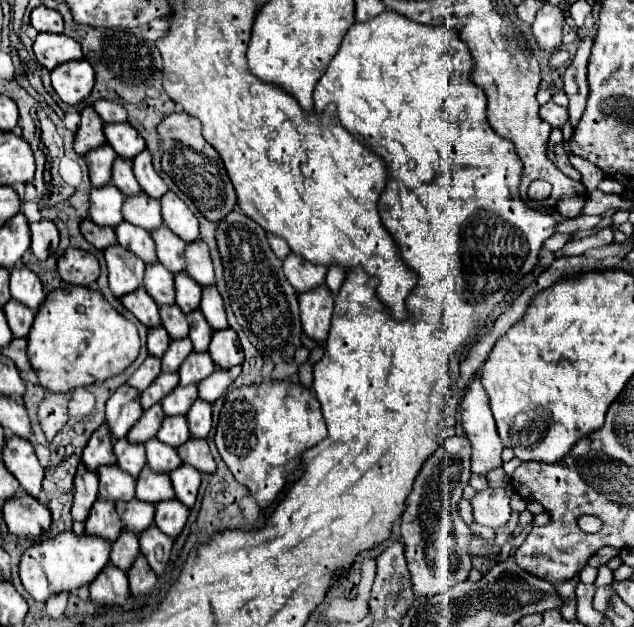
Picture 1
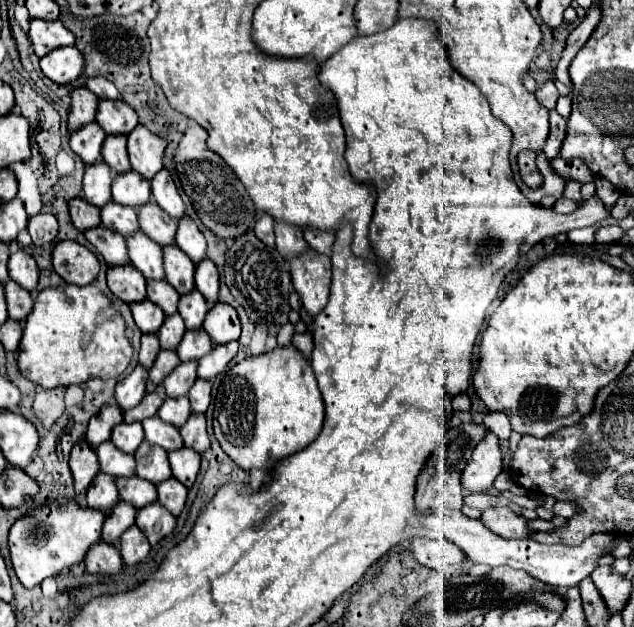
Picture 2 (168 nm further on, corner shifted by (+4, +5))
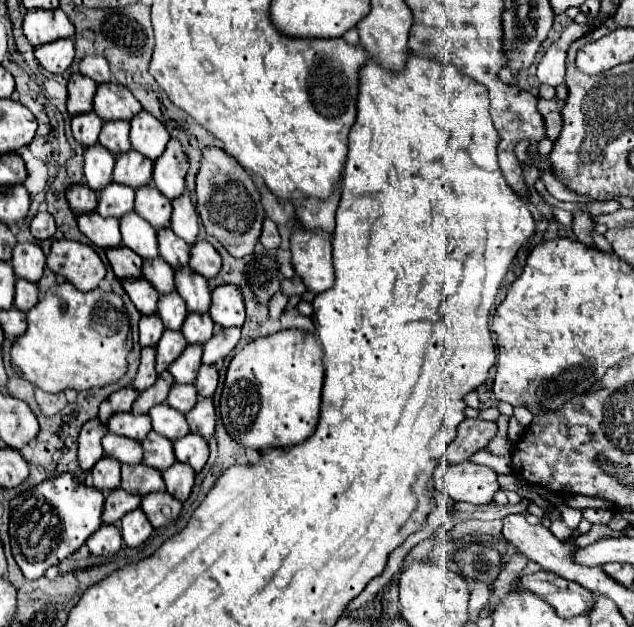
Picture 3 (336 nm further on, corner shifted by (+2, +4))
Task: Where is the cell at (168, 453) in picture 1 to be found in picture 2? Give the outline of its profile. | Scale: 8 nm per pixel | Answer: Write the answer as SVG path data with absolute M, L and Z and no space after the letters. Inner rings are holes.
M150 417L142 421L144 427L144 439L150 445L160 445L164 451L176 451L182 449L182 437L176 427L166 425L158 417Z

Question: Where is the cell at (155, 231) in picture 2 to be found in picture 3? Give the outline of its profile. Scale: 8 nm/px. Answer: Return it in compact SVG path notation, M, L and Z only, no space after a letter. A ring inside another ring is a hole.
M154 184L138 188L134 210L142 218L146 218L156 230L170 224L170 214L172 214L170 200L164 194L160 194L160 190Z

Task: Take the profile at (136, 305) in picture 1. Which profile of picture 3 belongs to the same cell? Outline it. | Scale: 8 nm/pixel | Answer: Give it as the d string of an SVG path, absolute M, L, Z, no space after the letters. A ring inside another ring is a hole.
M116 246L114 250L106 250L106 256L118 278L142 274L142 258L138 258L138 254L134 254L130 248Z

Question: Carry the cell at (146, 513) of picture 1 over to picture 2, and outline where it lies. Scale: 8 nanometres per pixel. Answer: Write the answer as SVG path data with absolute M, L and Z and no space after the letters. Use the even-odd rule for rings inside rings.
M136 475L116 479L116 487L118 487L120 499L134 505L136 509L142 509L144 505L150 505L150 503L154 503L158 499L156 485L152 485L150 481L138 479Z

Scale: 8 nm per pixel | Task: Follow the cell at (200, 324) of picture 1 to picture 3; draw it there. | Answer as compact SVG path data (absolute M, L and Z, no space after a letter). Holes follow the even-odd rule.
M174 270L176 292L186 300L190 312L208 312L210 308L210 288L208 280L202 274L194 274L194 270Z

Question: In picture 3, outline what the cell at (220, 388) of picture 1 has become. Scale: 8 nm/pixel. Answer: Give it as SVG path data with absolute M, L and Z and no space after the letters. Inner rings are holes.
M216 328L210 342L206 342L206 346L204 346L202 362L204 364L218 364L222 358L226 358L234 350L238 340L240 340L240 328L230 328L230 330Z

